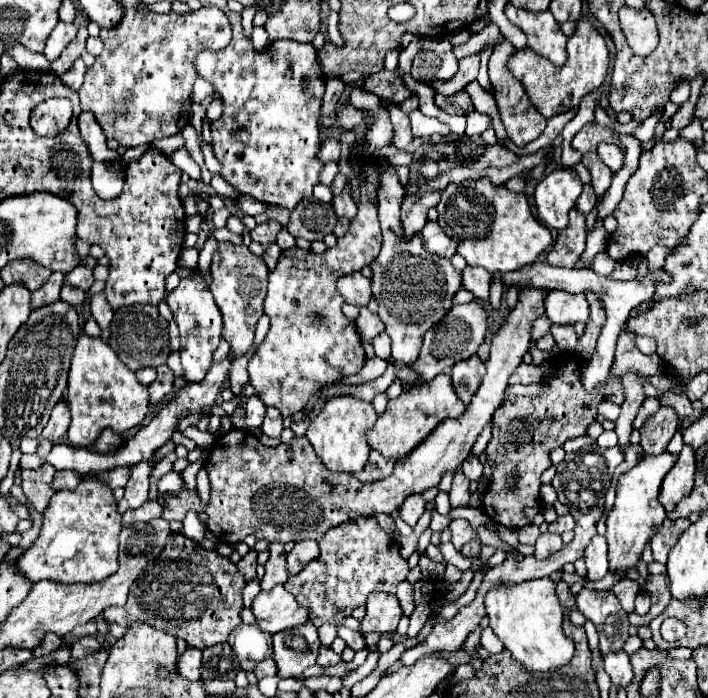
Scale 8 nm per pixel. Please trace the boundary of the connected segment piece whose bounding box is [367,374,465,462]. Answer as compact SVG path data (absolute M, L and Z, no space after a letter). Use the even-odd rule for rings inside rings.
M439 374L433 382L403 392L397 400L389 400L385 414L379 416L375 426L367 432L369 446L381 452L385 458L399 462L405 456L409 456L413 448L417 448L423 442L423 438L427 438L433 432L433 428L437 428L437 424L441 424L447 418L459 418L463 416L463 412L465 412L465 404L459 402L451 386L451 378Z

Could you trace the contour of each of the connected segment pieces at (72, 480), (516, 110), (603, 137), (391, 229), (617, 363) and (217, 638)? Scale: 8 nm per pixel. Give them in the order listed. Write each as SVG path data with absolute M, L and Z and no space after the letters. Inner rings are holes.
M63 470L55 474L51 486L55 492L59 492L59 490L73 490L77 488L79 482L81 482L81 474L73 474L73 470Z
M503 38L501 46L497 46L497 48L493 50L491 58L489 58L489 78L491 78L491 84L493 84L495 90L497 90L495 100L497 100L499 116L501 116L501 120L503 120L505 130L507 130L507 136L509 136L511 142L515 142L515 144L521 148L521 146L529 144L531 140L535 140L535 138L539 138L539 136L543 134L543 130L545 130L545 126L547 126L547 120L545 120L543 114L539 114L539 112L531 106L531 102L529 102L529 98L527 98L521 82L517 82L517 80L509 74L509 70L507 70L507 60L509 60L509 56L511 56L513 52L515 52L515 48L511 46L511 42L509 42L507 38Z
M587 124L571 142L571 146L579 152L593 152L601 142L613 142L613 130L601 124Z
M381 162L379 164L379 174L381 174L381 184L379 184L377 196L379 196L379 222L381 222L381 230L383 230L383 246L381 246L379 258L371 264L371 270L373 270L373 280L371 280L373 282L373 298L379 302L379 312L377 314L385 322L387 334L393 340L391 358L395 362L413 364L417 360L417 356L419 356L419 348L421 348L425 332L431 326L435 326L449 312L451 298L461 288L461 272L455 270L449 260L429 254L421 244L421 236L415 236L411 240L403 238L401 220L399 220L399 206L403 202L403 186L395 176L393 166Z
M623 332L617 340L617 350L615 350L611 374L617 378L623 378L629 372L643 374L643 376L661 374L661 358L657 354L653 354L653 356L641 354L637 350L637 346L633 344L633 334Z
M171 534L161 554L149 562L137 582L133 582L127 604L105 610L103 618L109 624L115 622L123 626L147 622L153 628L163 628L167 634L183 638L189 646L203 650L217 642L225 642L229 632L241 624L243 588L245 578L229 558L219 556L215 550L201 548L201 544L183 534Z

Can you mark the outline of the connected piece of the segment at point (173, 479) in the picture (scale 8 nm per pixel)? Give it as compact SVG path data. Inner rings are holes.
M169 472L159 480L159 492L167 494L167 492L177 492L183 488L183 478L177 472Z

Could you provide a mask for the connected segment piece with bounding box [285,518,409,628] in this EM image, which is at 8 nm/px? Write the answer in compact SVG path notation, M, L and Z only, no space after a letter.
M359 518L329 530L321 542L321 556L313 560L297 576L289 576L285 588L297 602L311 610L311 622L319 628L325 622L339 626L353 608L363 606L367 596L375 590L395 594L399 582L409 574L407 562L399 554L399 544L393 536L385 534L375 518Z

